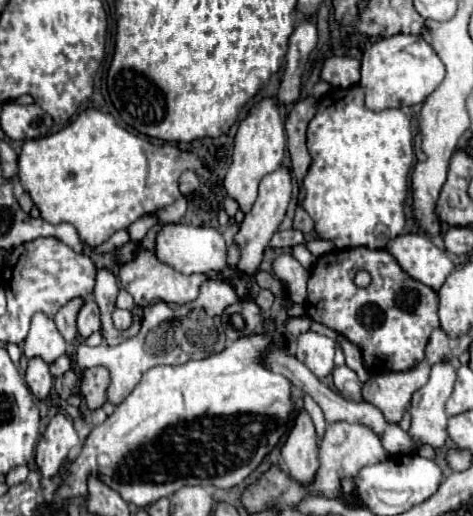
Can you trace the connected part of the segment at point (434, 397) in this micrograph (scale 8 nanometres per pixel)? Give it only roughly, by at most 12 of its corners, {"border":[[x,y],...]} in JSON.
{"border":[[437,363],[411,401],[415,451],[445,445],[451,363]]}

